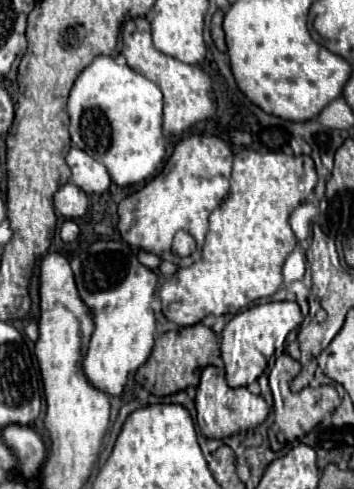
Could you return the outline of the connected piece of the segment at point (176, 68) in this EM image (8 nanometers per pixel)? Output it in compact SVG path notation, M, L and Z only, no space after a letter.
M133 17L123 25L123 57L127 65L139 75L151 79L163 91L163 131L171 135L181 135L197 121L211 119L216 112L216 104L211 96L211 79L199 65L181 63L169 55L163 55L153 47L151 25L145 17Z

